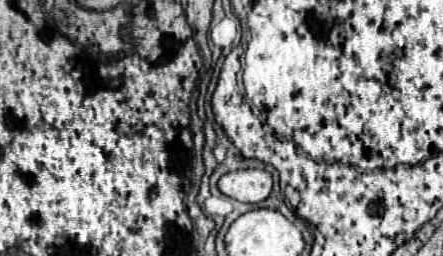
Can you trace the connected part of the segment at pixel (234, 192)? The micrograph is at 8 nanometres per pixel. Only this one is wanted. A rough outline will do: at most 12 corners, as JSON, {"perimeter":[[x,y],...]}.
{"perimeter":[[264,169],[222,175],[218,187],[236,201],[262,203],[272,193]]}

